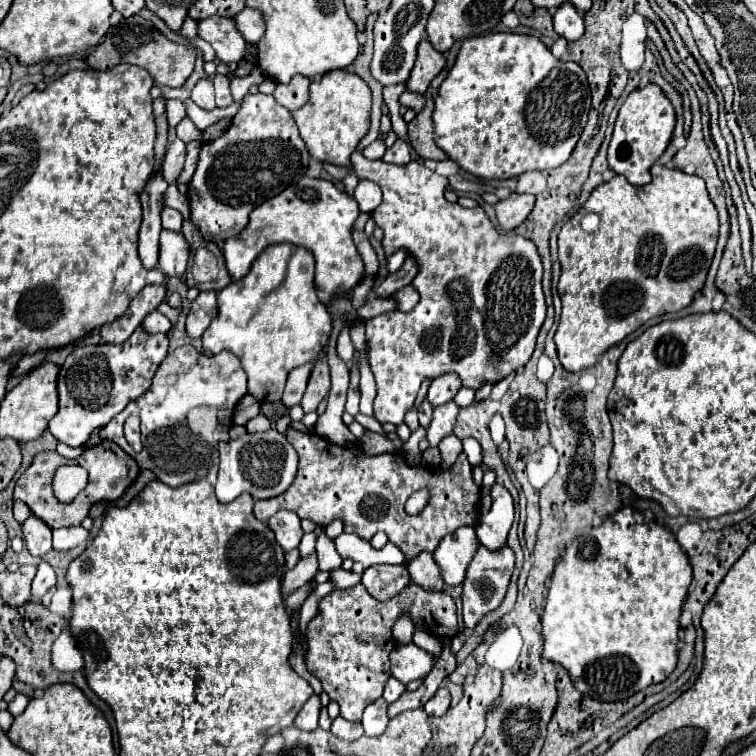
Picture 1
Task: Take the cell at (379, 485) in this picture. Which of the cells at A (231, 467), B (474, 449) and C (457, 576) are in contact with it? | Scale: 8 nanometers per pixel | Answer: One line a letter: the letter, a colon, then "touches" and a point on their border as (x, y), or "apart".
A: touches (295, 475)
B: touches (467, 459)
C: touches (450, 532)

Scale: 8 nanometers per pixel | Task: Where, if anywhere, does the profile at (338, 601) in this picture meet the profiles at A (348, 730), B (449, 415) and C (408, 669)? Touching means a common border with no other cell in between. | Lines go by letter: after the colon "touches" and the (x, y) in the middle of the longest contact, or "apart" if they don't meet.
A: touches (349, 720)
B: apart
C: touches (389, 661)

